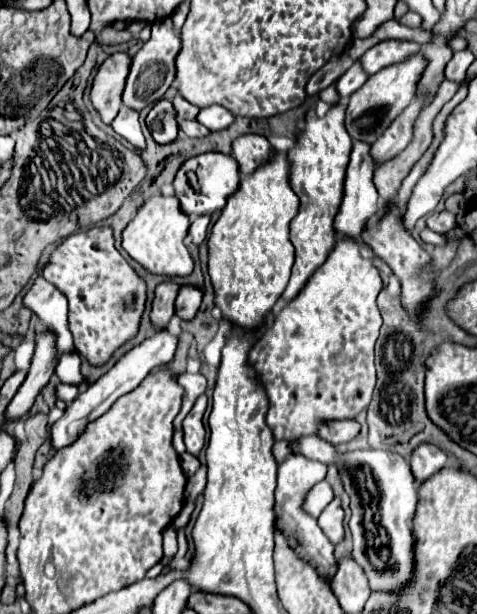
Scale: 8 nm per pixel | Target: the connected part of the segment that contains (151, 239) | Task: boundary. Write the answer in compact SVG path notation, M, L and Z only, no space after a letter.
M153 196L149 198L135 218L127 224L123 230L123 248L127 254L143 264L153 274L165 274L165 276L187 276L193 270L191 254L185 246L185 236L189 230L189 216L181 210L181 204L175 196Z

